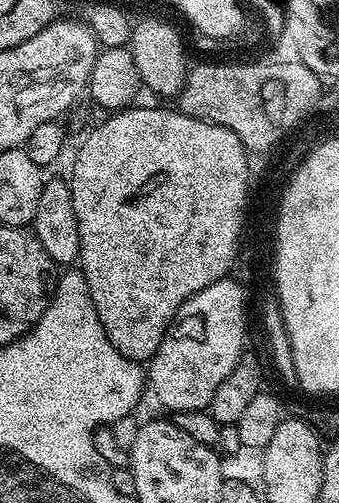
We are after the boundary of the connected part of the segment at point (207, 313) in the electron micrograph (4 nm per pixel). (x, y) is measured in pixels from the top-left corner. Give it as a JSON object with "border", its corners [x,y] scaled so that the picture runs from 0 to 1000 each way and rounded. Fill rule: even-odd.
{"border":[[[678,549],[655,551],[646,559],[617,563],[617,571],[605,571],[593,579],[581,579],[581,586],[569,586],[546,600],[528,614],[528,628],[504,640],[504,648],[493,652],[493,664],[475,674],[475,682],[463,690],[463,698],[445,708],[440,720],[440,773],[457,779],[457,789],[475,803],[493,811],[493,817],[504,821],[531,821],[534,817],[581,817],[584,813],[611,813],[619,807],[628,785],[640,785],[640,769],[652,769],[655,757],[676,746],[676,738],[687,738],[687,730],[699,730],[705,712],[717,708],[723,700],[723,688],[717,688],[717,674],[723,670],[723,658],[729,654],[729,583],[687,559]]]}

